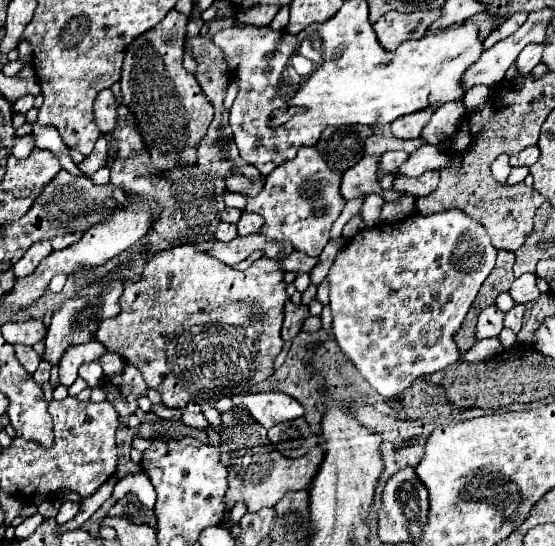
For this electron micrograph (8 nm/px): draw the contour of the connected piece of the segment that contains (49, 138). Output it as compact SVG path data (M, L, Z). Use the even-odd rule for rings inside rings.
M37 121L33 123L33 137L35 137L35 145L39 149L49 149L61 163L63 169L69 171L69 149L63 145L59 133L55 127L49 125L39 125Z

